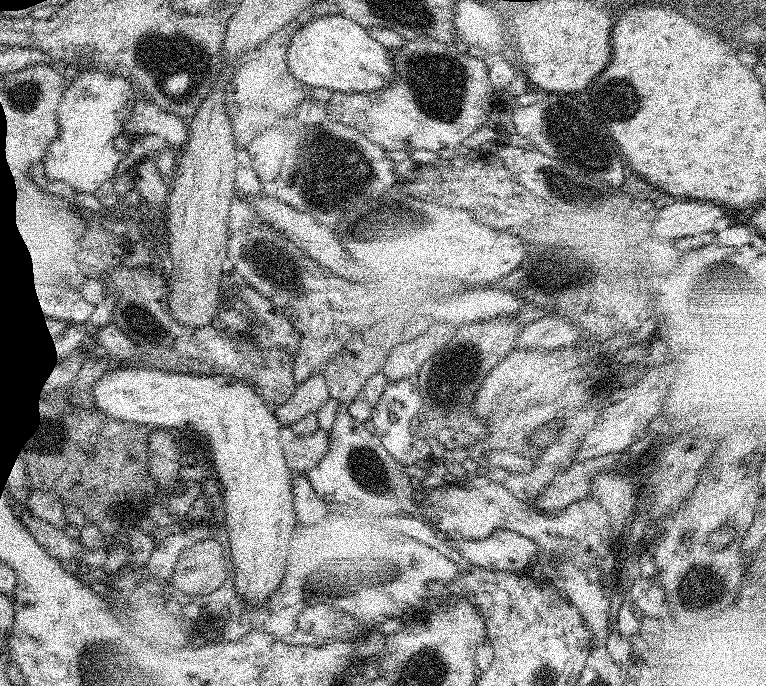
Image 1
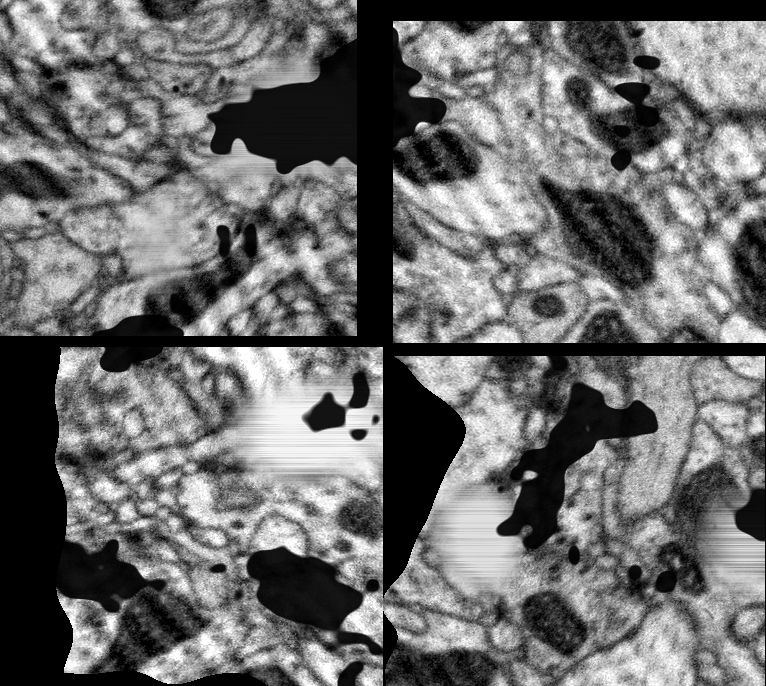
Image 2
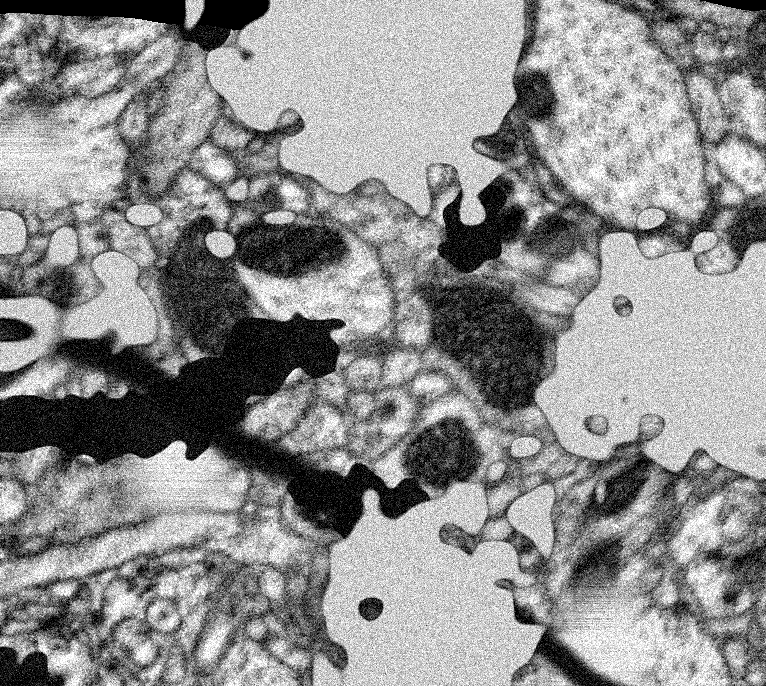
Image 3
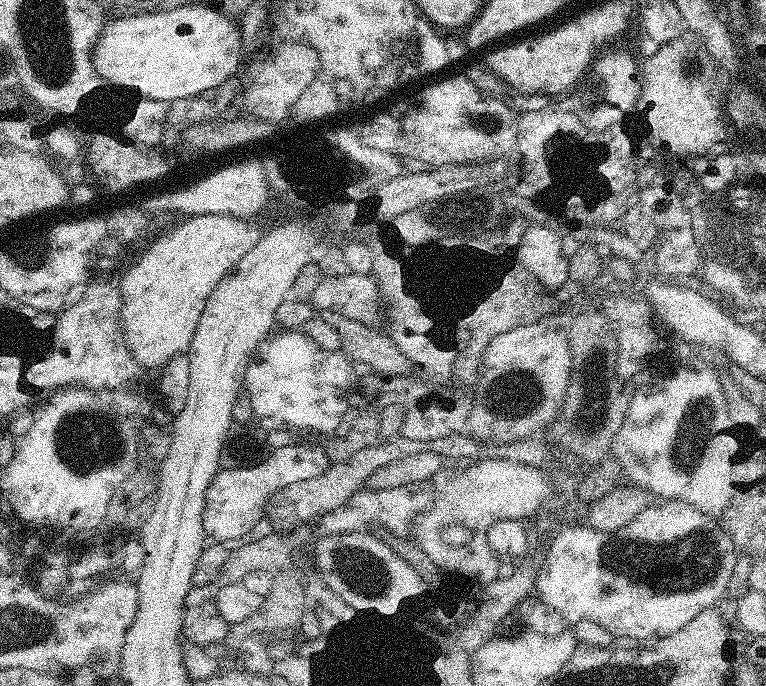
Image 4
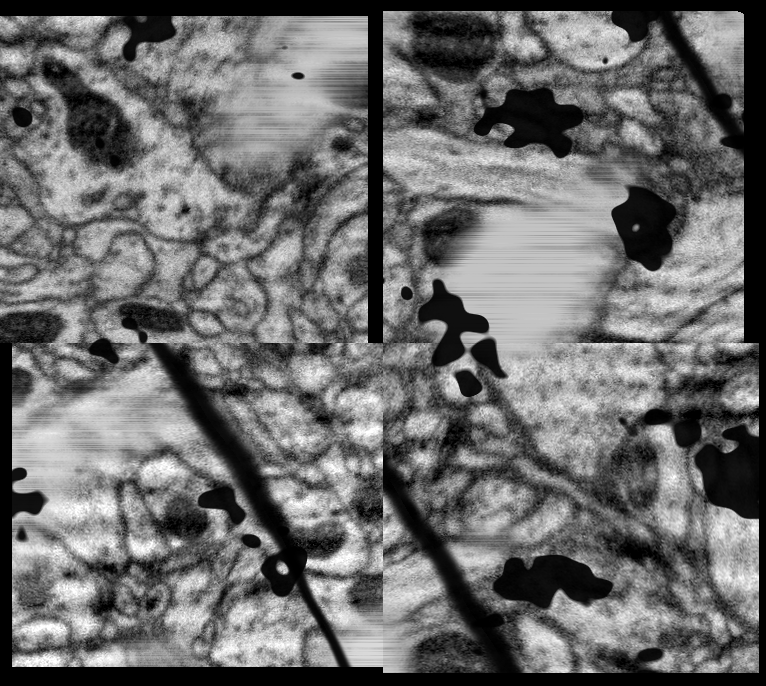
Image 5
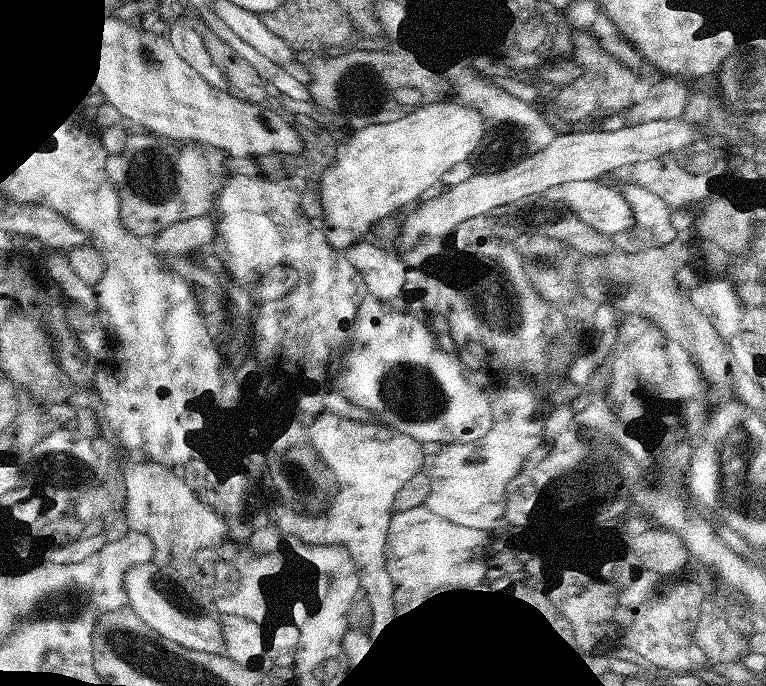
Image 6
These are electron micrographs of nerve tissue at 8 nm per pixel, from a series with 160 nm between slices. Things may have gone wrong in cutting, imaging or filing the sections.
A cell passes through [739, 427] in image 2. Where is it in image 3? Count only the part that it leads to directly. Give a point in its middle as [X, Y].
[209, 160]

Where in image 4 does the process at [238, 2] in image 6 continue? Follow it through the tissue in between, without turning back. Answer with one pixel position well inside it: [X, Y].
[172, 54]

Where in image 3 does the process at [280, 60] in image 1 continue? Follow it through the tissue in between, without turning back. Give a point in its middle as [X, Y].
[236, 140]

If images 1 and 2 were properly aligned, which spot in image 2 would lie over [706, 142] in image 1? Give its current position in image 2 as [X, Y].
[736, 46]

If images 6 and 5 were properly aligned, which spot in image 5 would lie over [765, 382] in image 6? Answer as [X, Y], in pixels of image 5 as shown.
[302, 453]

